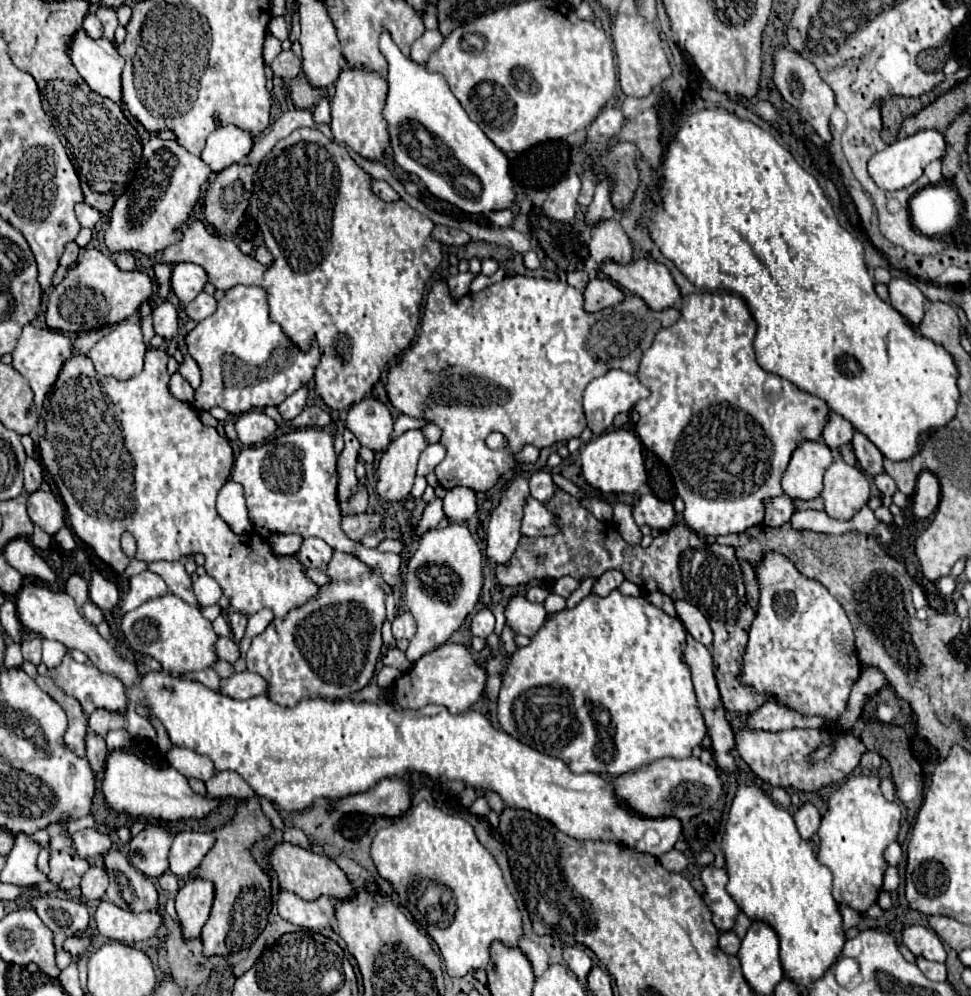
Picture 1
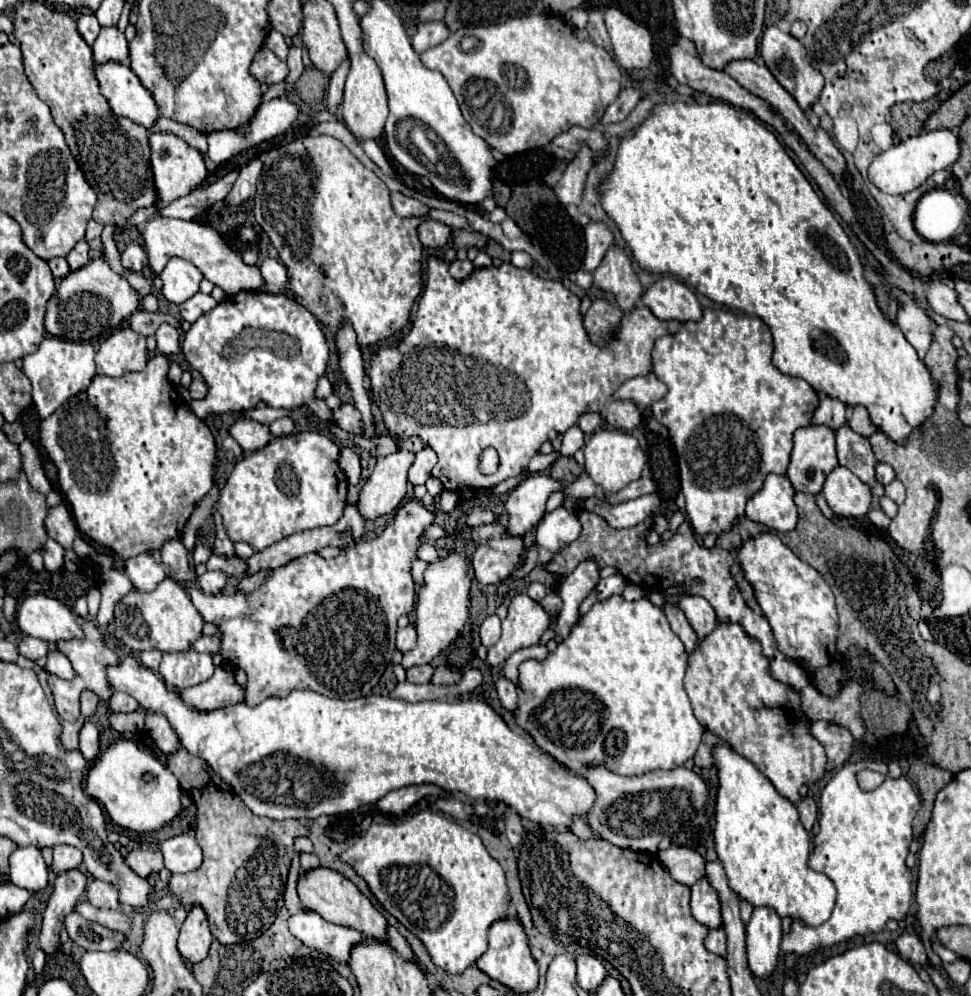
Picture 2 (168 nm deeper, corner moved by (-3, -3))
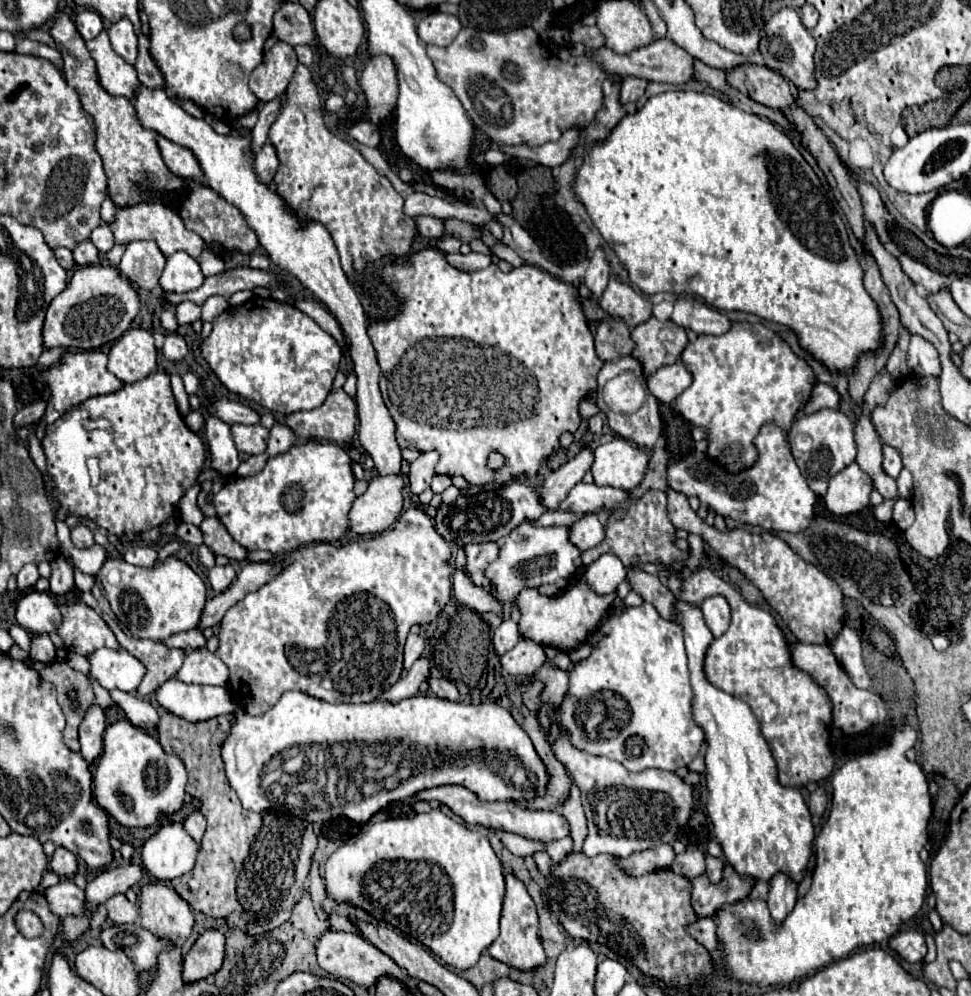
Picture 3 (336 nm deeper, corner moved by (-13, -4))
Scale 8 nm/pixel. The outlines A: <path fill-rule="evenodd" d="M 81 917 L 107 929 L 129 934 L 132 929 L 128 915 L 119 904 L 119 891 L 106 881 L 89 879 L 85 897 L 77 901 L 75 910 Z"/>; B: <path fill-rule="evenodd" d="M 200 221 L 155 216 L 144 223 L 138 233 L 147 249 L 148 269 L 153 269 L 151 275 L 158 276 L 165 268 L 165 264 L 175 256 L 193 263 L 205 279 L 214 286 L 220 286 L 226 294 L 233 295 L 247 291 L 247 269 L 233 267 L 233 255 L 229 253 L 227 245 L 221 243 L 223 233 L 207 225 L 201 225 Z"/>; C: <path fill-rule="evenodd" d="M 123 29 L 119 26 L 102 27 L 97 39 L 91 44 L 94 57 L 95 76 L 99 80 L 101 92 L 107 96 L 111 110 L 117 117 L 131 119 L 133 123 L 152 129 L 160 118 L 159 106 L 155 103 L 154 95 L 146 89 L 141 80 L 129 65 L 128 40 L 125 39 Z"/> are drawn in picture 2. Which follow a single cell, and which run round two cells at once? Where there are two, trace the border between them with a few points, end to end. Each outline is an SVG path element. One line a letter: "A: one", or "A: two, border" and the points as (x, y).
A: two, border (84, 898), (97, 907), (107, 909), (121, 907)
B: one
C: two, border (94, 64), (101, 65), (104, 62), (110, 61), (128, 64)

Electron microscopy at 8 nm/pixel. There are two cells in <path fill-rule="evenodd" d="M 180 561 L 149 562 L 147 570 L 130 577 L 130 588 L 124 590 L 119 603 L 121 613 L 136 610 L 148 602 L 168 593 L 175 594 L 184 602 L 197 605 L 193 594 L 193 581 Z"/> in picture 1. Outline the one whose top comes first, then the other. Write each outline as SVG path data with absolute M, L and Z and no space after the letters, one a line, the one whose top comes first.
M154 561L149 562L147 569L164 580L171 594L175 594L188 604L197 605L195 594L193 594L193 581L186 573L182 562Z
M146 571L140 572L137 576L130 577L130 588L124 590L123 599L119 603L119 610L121 613L128 613L136 610L148 602L161 596L168 595L170 589L167 584L154 572Z

